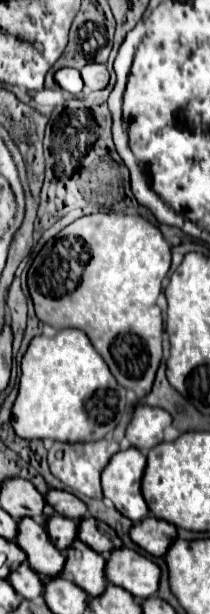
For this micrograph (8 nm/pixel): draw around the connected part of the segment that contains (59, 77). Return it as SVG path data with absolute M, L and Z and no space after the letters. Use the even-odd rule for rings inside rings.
M62 68L62 70L58 70L58 72L56 72L56 82L58 82L64 90L68 90L68 92L72 92L72 94L76 94L76 92L82 90L80 72L74 70L74 68Z

